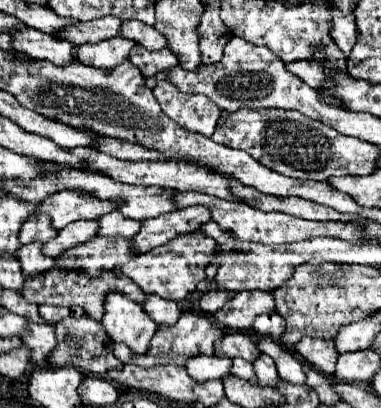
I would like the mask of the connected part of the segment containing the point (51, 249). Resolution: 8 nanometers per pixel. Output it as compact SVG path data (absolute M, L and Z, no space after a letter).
M83 221L83 223L69 223L67 227L63 227L55 239L51 239L49 243L43 245L43 255L47 257L55 257L59 253L63 253L65 249L85 243L91 237L97 235L99 225L95 221Z

